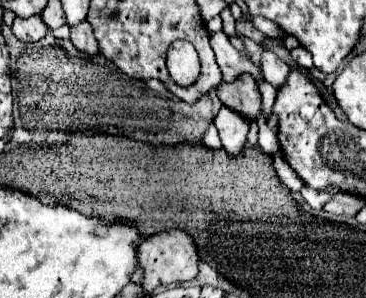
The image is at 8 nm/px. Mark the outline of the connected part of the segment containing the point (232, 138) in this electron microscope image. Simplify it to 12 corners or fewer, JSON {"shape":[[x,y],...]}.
{"shape":[[221,107],[215,127],[227,155],[245,147],[249,121]]}

